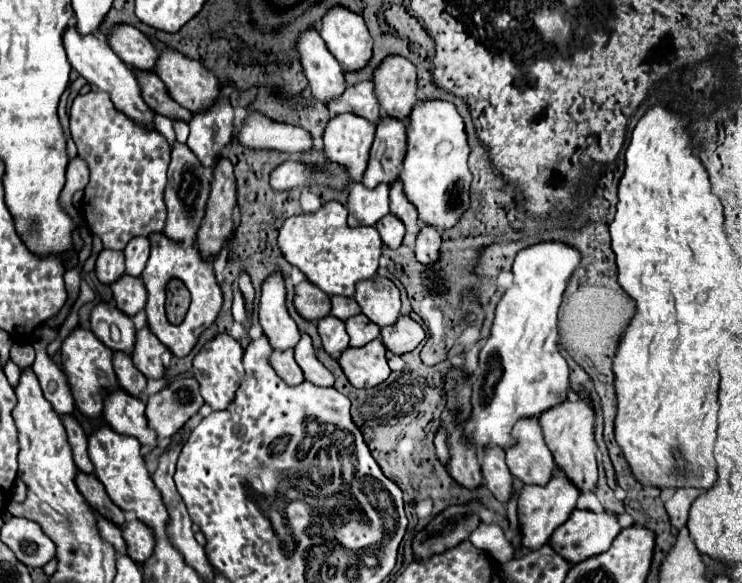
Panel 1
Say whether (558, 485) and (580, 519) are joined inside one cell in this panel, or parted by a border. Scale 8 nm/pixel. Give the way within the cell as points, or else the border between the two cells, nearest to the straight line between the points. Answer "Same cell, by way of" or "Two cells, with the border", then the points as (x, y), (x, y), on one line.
Two cells, with the border (549, 543), (553, 532), (561, 524), (564, 524), (569, 519), (571, 512), (576, 509)

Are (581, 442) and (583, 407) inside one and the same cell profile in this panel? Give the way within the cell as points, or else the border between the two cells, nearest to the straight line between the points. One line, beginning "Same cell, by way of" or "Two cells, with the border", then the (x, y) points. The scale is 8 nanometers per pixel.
Same cell, by way of (580, 425)

